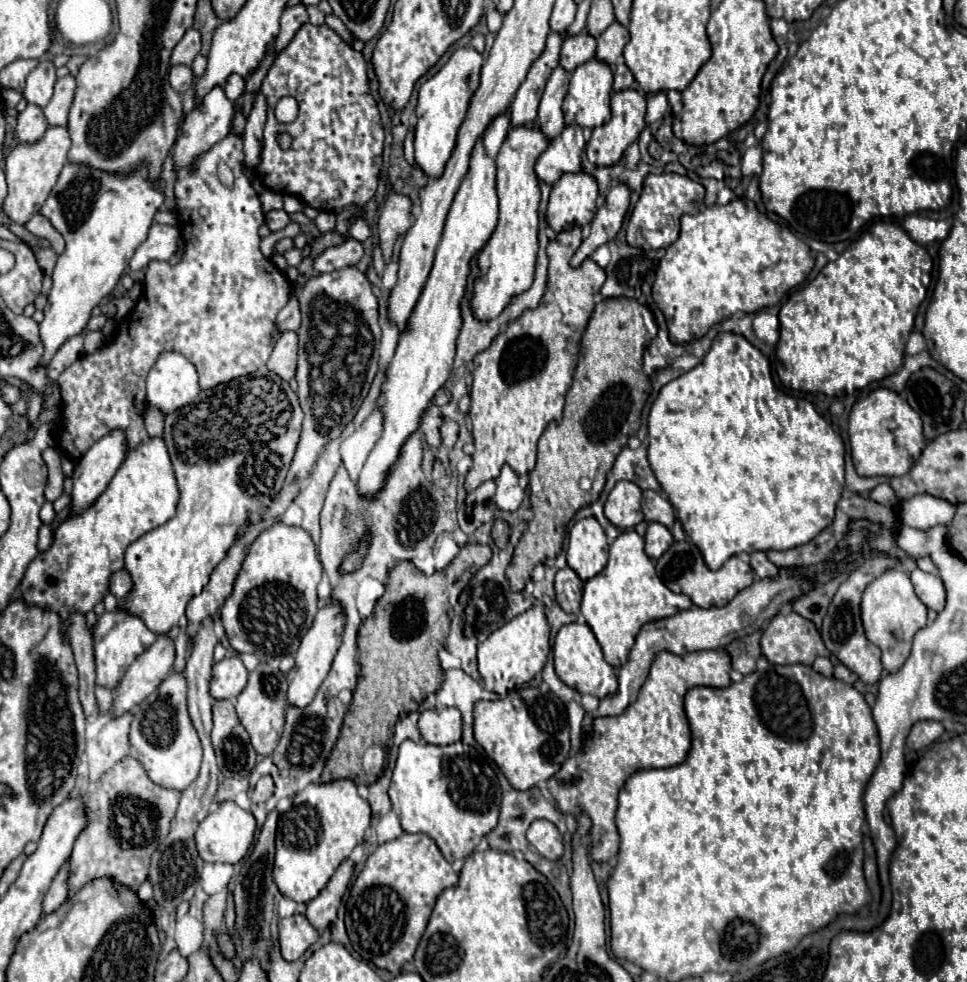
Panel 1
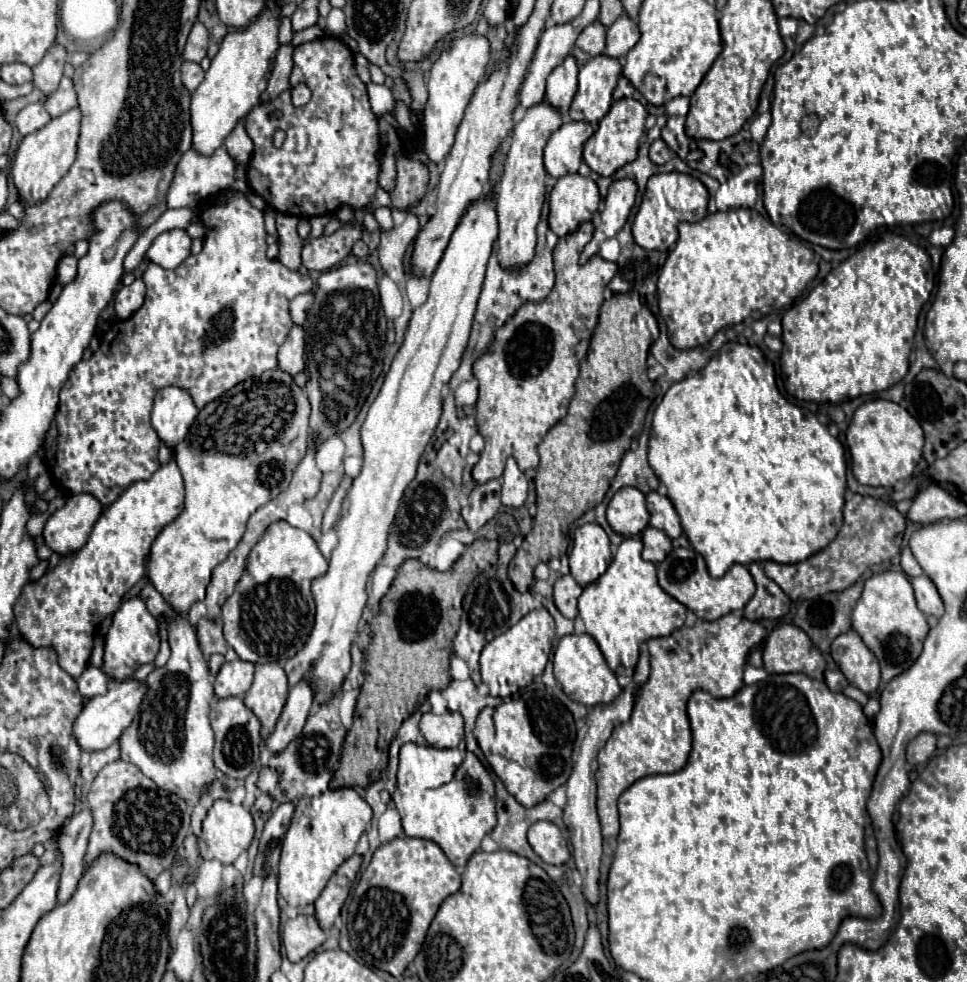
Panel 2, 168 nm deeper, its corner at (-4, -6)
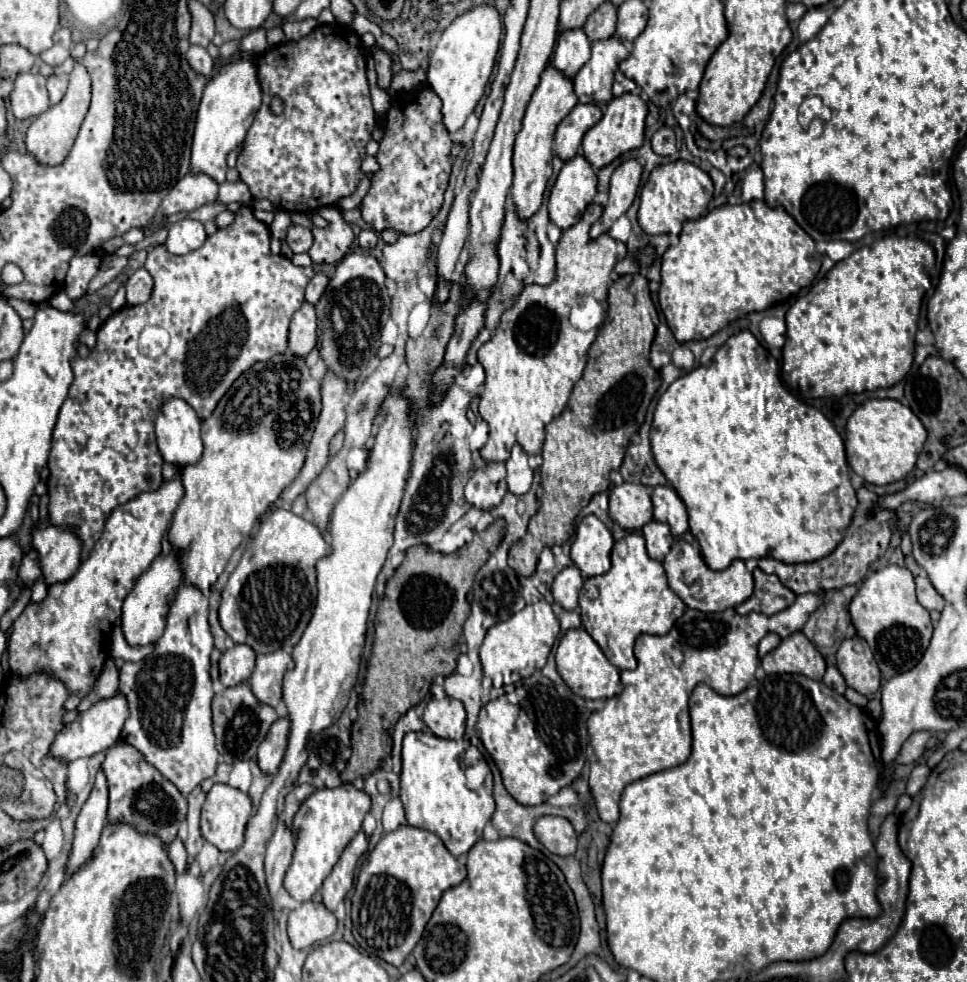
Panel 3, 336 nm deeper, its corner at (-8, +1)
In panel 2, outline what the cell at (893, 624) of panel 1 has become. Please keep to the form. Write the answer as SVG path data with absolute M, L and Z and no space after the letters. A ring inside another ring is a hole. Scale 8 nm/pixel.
M883 572L865 580L863 594L853 610L851 626L877 656L883 682L905 672L917 660L929 632L927 616L917 608L913 586L903 572Z

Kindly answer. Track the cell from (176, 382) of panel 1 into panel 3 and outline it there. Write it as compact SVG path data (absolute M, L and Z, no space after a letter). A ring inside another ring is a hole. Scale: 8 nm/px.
M169 399L161 407L155 418L155 436L165 463L183 469L201 459L201 421L183 399Z

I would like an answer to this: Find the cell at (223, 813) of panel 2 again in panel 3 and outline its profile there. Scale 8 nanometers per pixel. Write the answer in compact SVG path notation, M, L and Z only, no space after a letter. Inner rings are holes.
M215 783L209 789L207 799L203 803L201 833L219 851L237 851L243 845L243 827L247 825L247 819L251 819L251 815L253 815L253 805L247 793L225 783Z

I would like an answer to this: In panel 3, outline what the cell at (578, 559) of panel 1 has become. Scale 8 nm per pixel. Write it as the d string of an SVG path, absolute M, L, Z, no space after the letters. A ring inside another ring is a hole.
M587 515L577 527L577 535L571 545L571 561L583 577L603 575L611 567L611 549L611 531L595 515Z

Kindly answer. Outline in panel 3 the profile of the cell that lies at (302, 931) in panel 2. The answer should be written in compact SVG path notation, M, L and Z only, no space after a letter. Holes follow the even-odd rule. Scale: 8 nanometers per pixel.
M305 901L289 913L289 939L295 949L307 949L317 941L329 939L335 929L337 919L323 903Z

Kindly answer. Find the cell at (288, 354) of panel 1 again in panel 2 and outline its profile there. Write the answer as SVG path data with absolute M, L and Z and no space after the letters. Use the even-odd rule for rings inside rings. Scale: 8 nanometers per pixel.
M293 326L285 344L279 348L279 370L297 376L303 370L303 350L305 350L305 334L301 326Z

